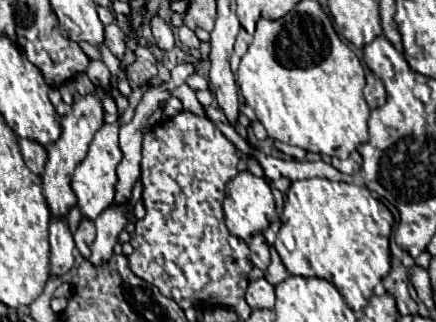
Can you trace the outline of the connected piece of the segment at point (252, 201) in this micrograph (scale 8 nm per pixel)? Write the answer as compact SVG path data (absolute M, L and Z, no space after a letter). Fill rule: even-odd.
M239 171L235 177L231 177L227 181L223 211L225 211L227 229L235 237L241 237L243 241L249 241L255 233L265 231L269 227L271 219L275 217L275 199L271 195L269 183L263 177L255 177L249 171Z

